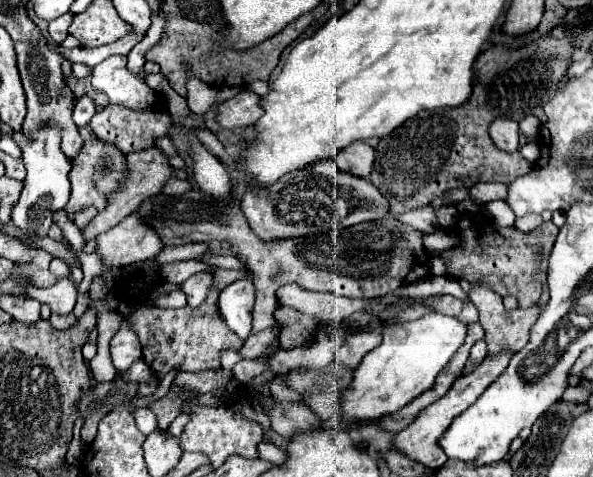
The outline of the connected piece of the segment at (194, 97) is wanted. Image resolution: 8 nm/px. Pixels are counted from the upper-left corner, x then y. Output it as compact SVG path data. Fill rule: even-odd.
M188 72L188 80L186 80L186 90L188 90L188 108L202 116L210 106L214 106L216 100L226 100L226 98L232 98L240 88L222 88L222 90L214 90L210 88L208 84L204 84L202 80L196 80L194 76L190 76Z

